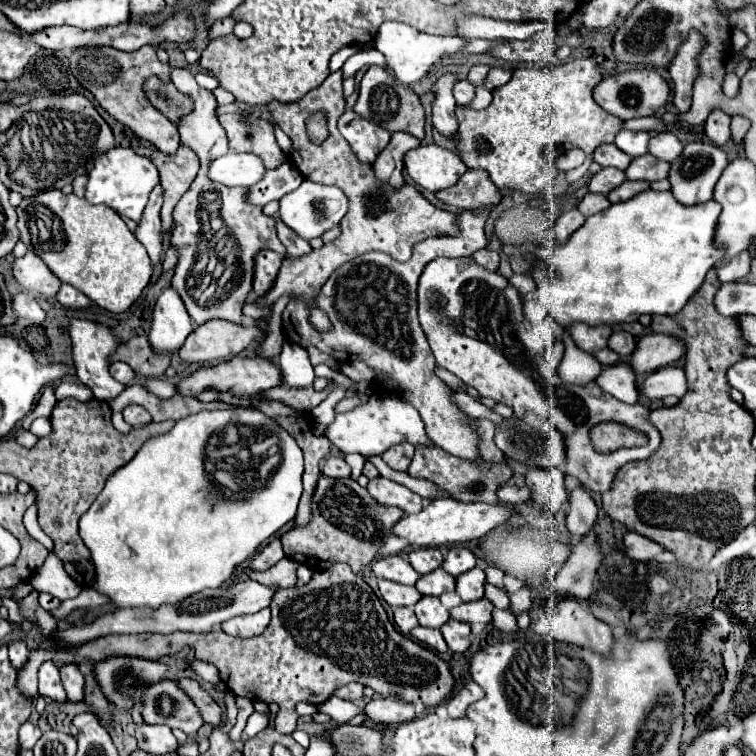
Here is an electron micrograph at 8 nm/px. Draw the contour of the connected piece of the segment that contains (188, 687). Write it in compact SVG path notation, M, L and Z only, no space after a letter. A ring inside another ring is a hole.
M181 678L181 680L179 680L179 686L181 686L185 692L189 692L189 696L191 696L193 702L197 704L197 708L199 708L199 712L201 712L201 716L203 716L205 722L209 722L209 724L213 724L213 726L219 726L219 724L223 722L223 710L221 710L219 704L199 686L197 680L193 680L193 678Z

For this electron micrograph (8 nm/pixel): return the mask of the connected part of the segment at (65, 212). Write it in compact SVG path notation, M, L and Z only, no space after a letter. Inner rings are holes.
M61 190L41 192L31 198L23 198L15 208L17 212L17 230L19 240L27 244L27 250L37 252L47 268L65 284L75 286L85 296L89 296L95 304L109 312L125 312L147 286L153 264L143 248L143 244L129 232L123 218L109 206L91 206L85 198L77 198L75 194L63 194Z

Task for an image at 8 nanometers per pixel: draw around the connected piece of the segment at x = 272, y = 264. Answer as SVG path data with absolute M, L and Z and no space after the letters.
M261 250L257 254L257 260L255 260L255 274L253 274L253 290L257 296L263 296L265 290L271 288L279 268L281 268L281 262L283 262L283 256L279 252L273 252L273 250Z

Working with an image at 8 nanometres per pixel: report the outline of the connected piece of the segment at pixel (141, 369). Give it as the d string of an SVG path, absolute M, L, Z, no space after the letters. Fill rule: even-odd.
M133 336L117 348L111 360L127 362L143 378L163 378L169 368L171 356L155 356L147 342L147 336Z

